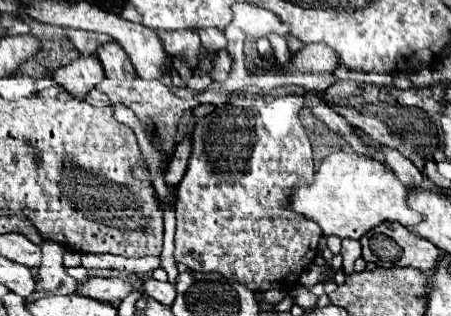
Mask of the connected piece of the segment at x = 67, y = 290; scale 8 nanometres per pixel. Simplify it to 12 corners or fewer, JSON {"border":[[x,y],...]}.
{"border":[[43,241],[37,293],[73,295],[63,265],[65,247]]}

